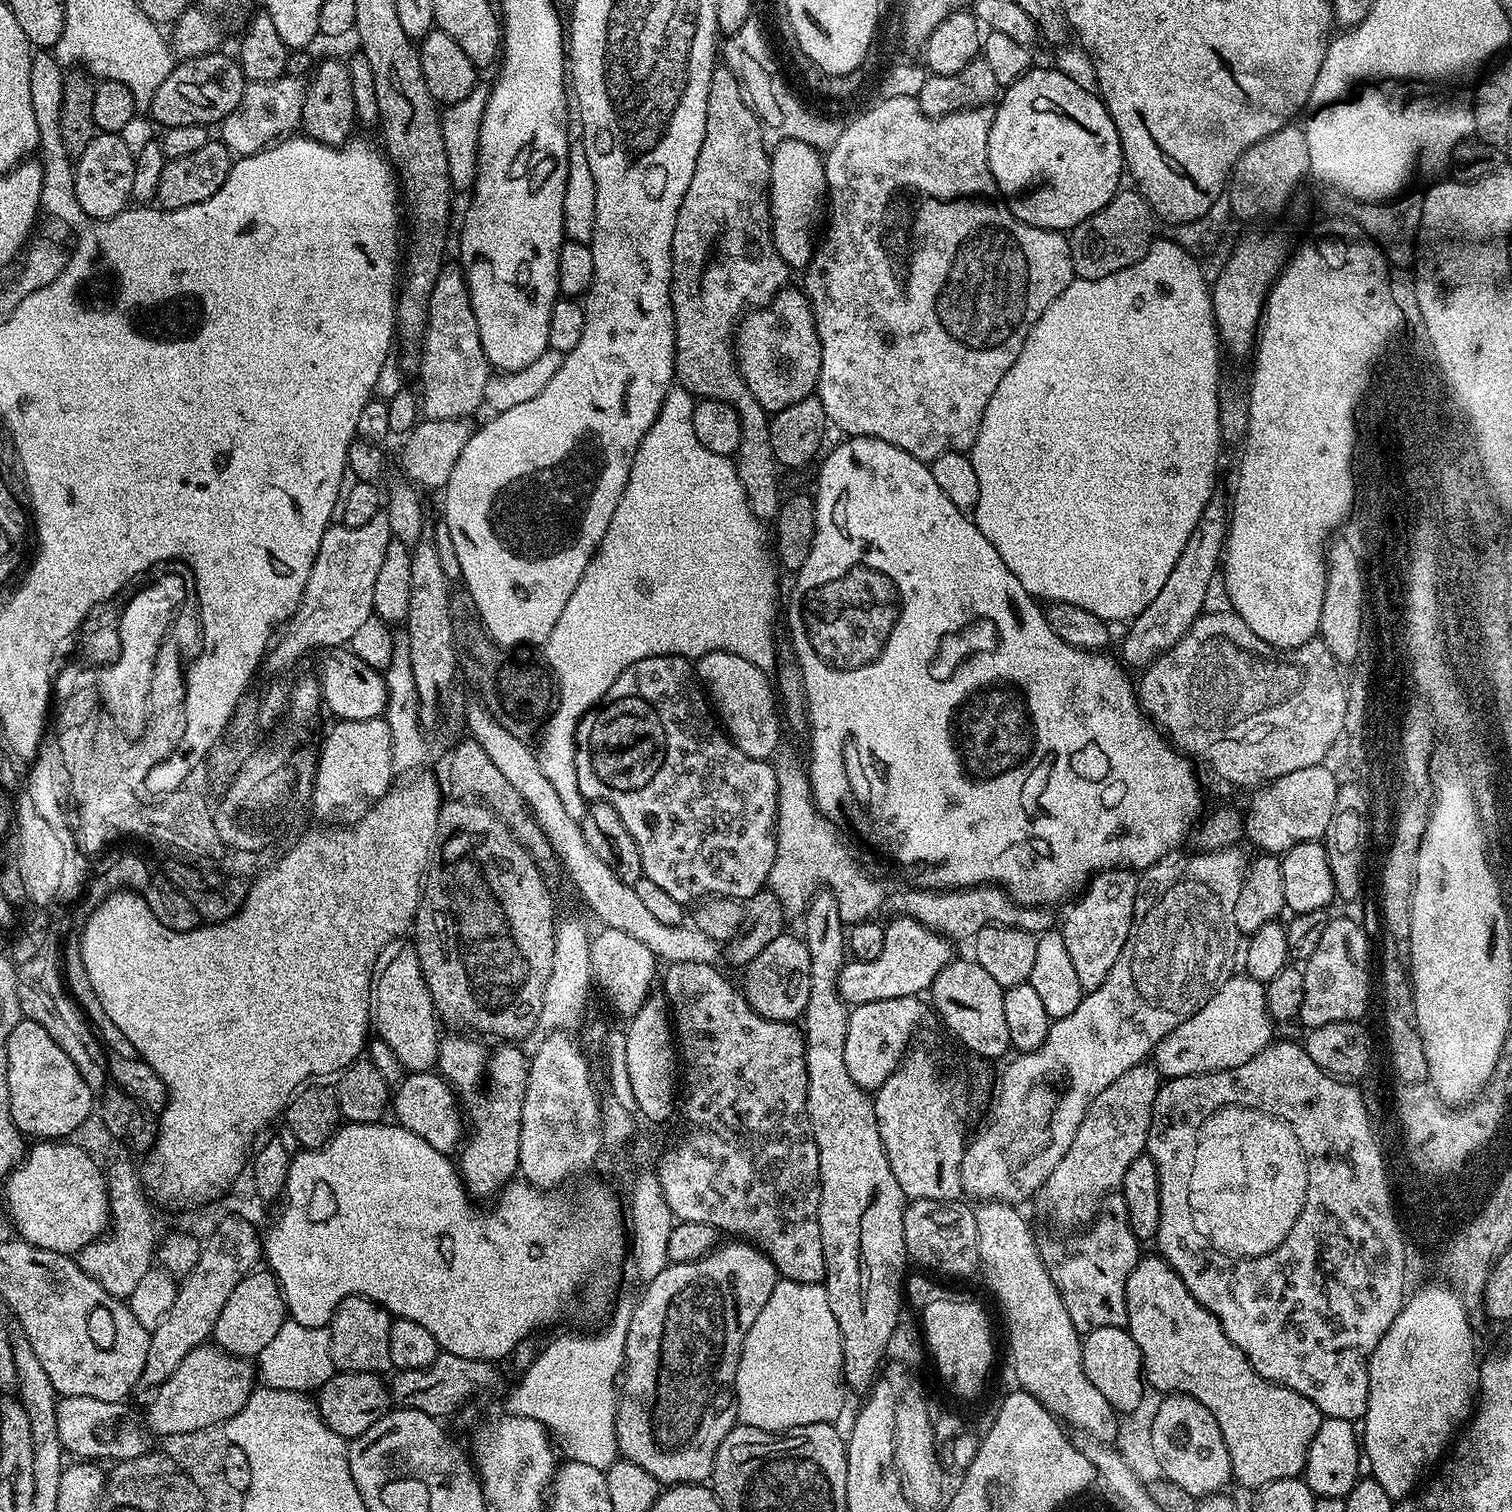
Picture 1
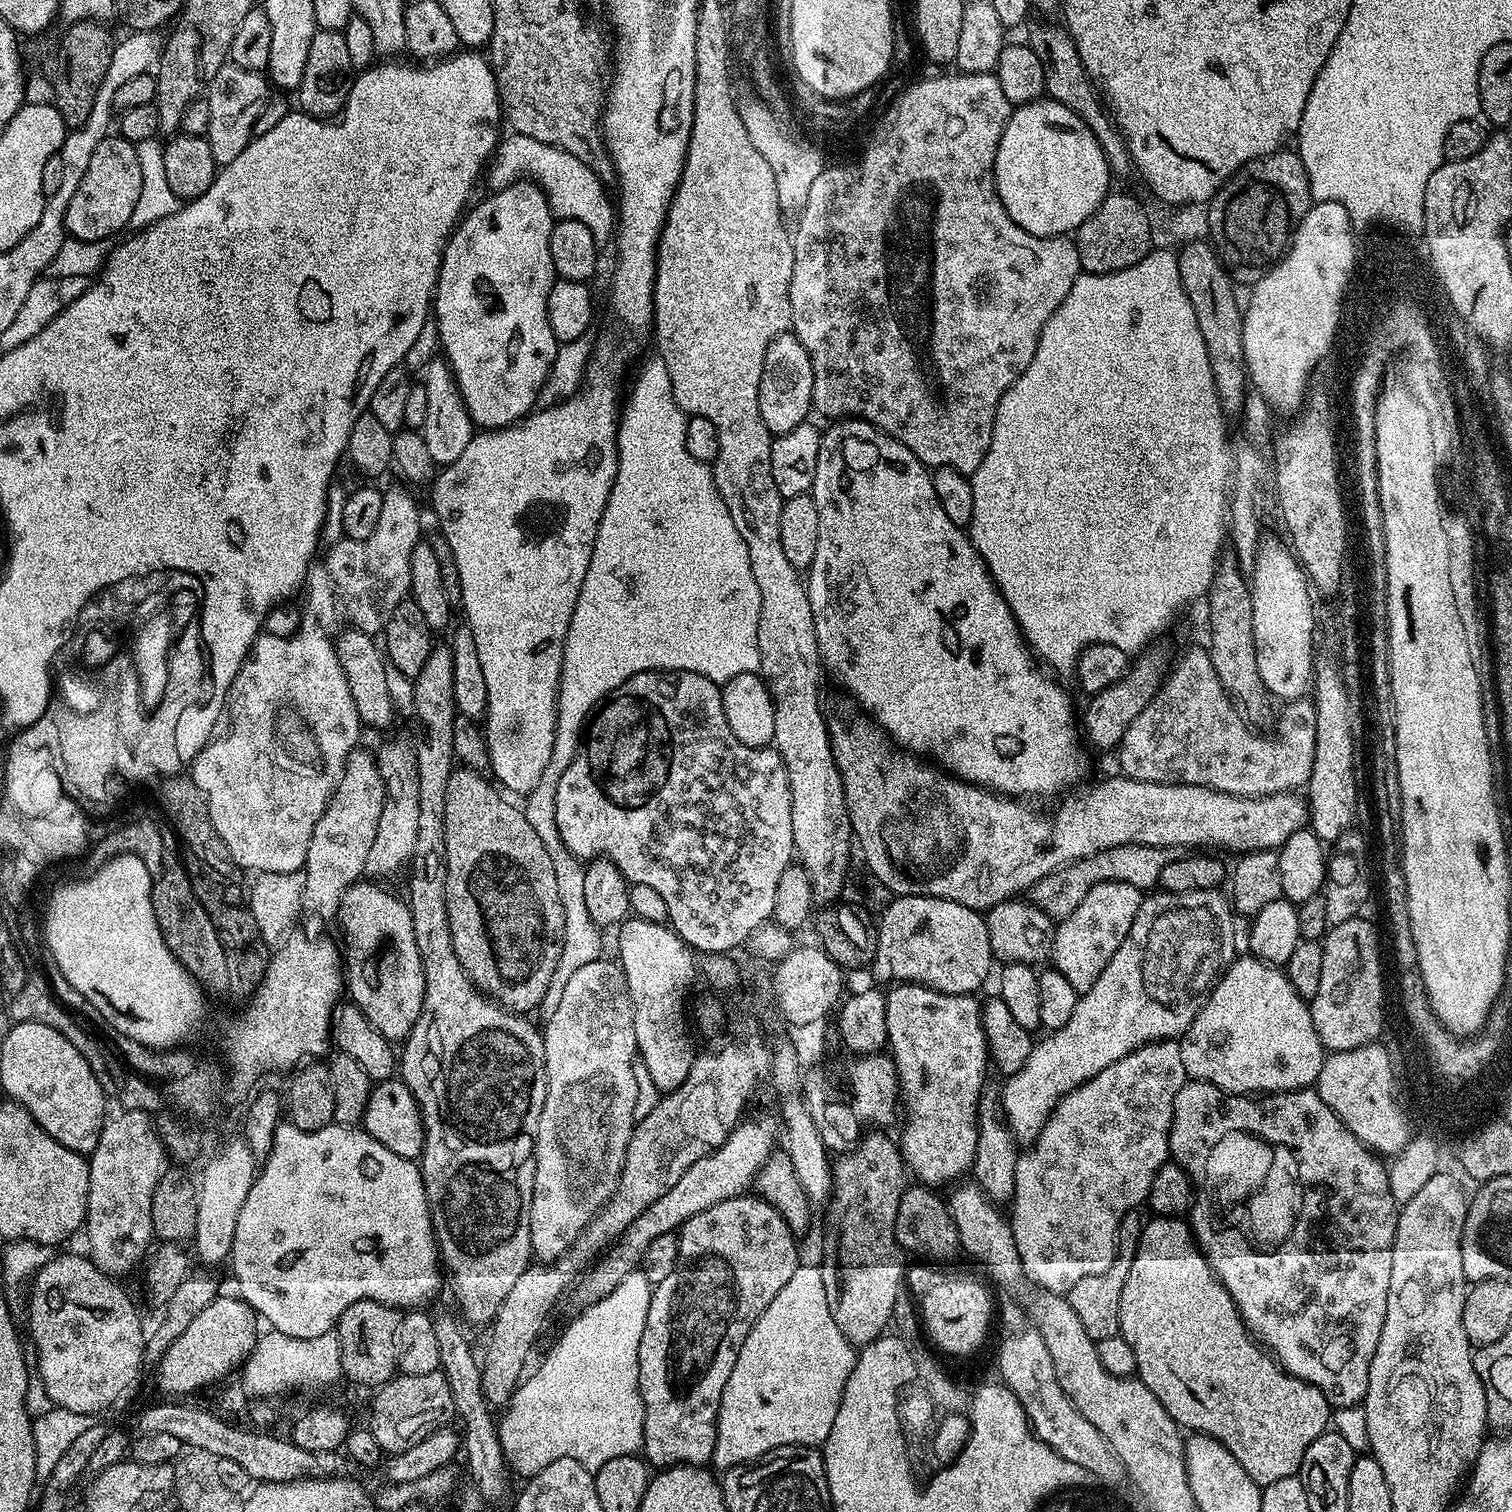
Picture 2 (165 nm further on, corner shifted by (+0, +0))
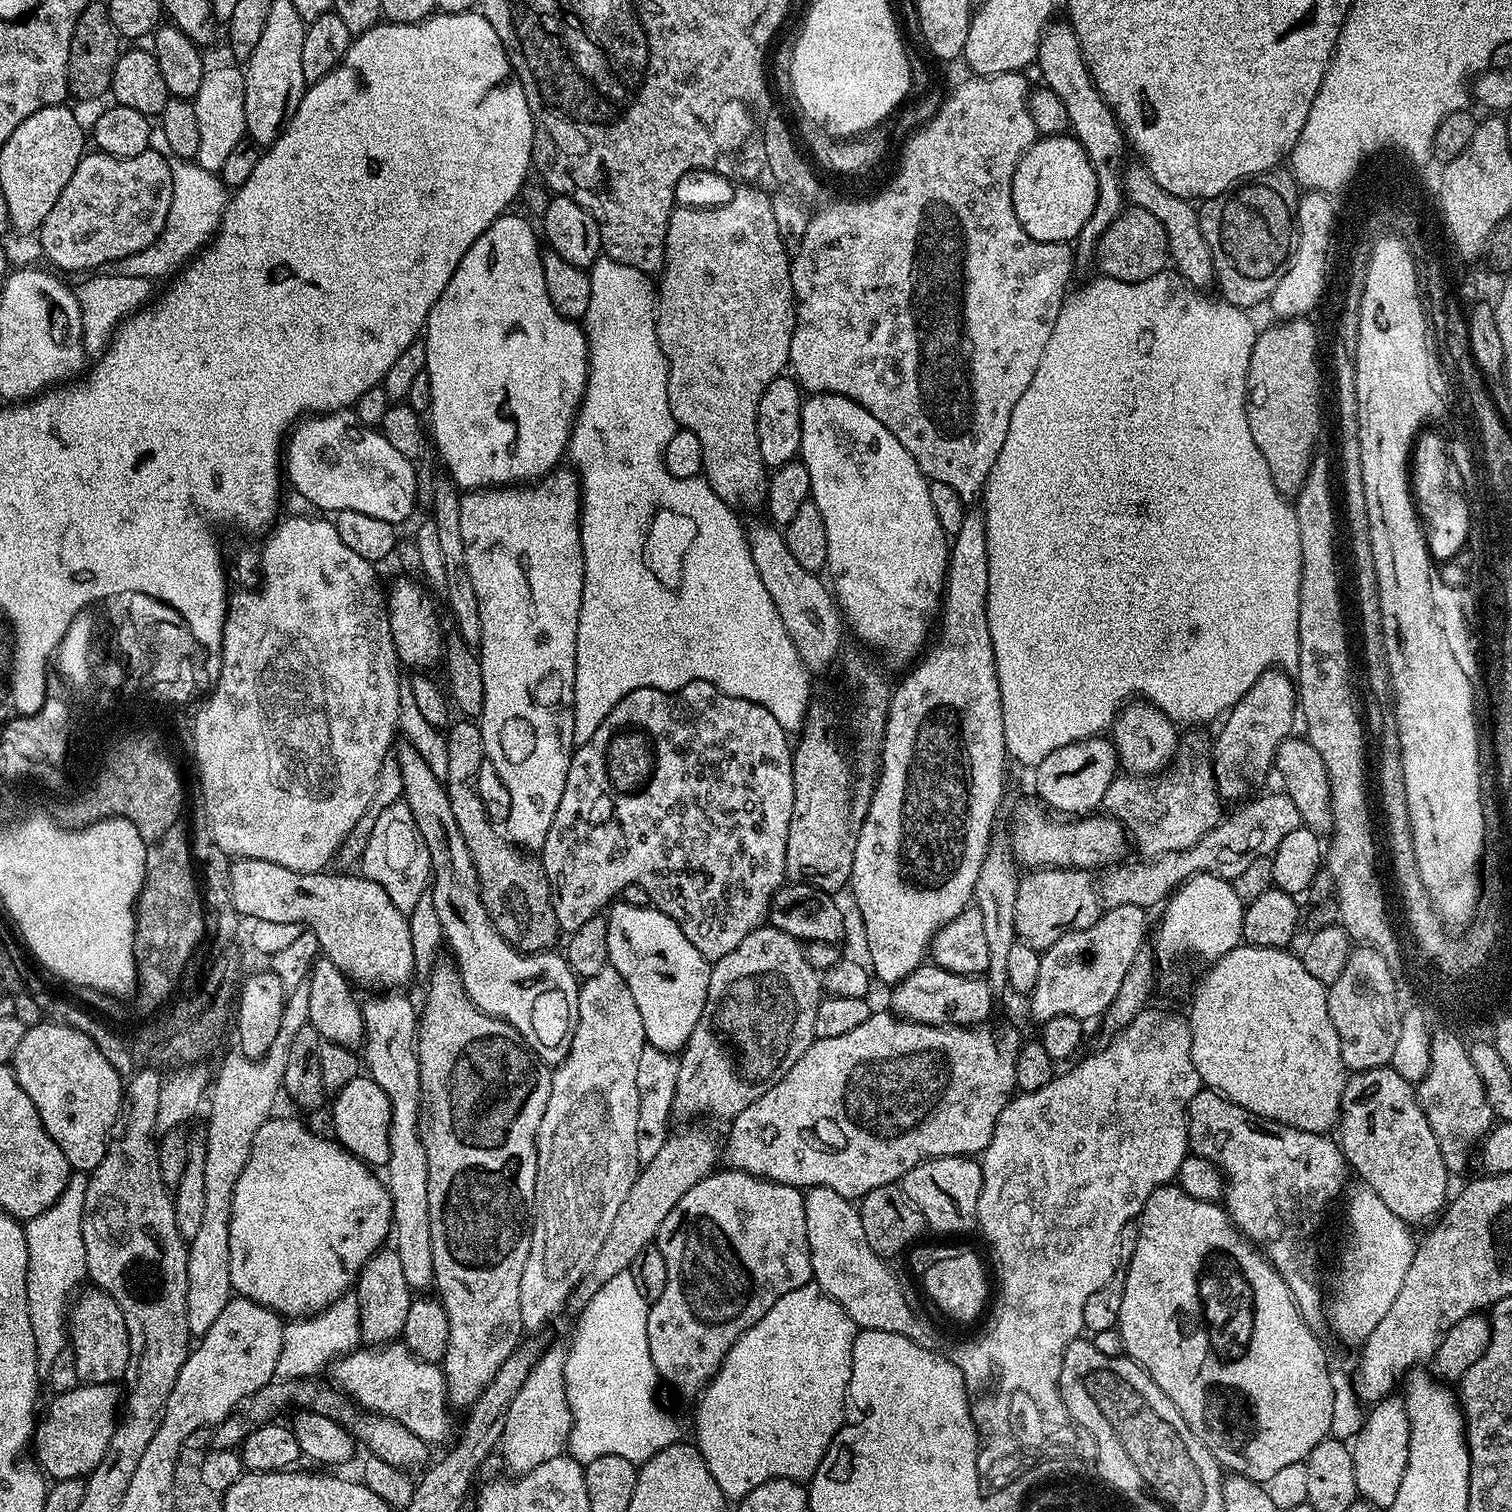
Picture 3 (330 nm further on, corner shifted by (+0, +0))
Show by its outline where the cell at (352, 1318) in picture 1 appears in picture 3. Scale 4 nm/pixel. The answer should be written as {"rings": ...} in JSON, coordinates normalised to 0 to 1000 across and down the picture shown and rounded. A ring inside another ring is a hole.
{"rings":[[[255,824],[241,835],[234,850],[234,856],[238,862],[238,885],[241,890],[251,890],[267,884],[274,853],[269,848],[269,843],[266,843],[261,825]]]}

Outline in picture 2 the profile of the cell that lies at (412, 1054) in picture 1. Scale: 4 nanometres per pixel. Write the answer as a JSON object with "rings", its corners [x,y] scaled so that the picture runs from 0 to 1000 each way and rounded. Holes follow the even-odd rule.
{"rings":[[[236,583],[230,587],[225,595],[224,611],[228,613],[226,630],[229,633],[229,656],[233,658],[232,663],[241,669],[242,673],[259,689],[270,687],[276,671],[279,671],[280,662],[280,642],[276,631],[276,623],[274,623],[274,610],[269,597],[259,590],[251,587],[251,584]]]}

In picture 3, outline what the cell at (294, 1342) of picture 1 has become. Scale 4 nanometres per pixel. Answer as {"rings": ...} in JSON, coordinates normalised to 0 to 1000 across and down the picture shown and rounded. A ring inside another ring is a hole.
{"rings":[[[235,856],[224,857],[218,864],[206,870],[193,872],[188,875],[187,896],[184,896],[183,910],[186,913],[209,911],[218,903],[239,891],[238,862]]]}

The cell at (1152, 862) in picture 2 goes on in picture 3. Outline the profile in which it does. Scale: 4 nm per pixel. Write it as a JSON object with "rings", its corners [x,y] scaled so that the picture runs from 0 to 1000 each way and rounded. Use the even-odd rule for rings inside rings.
{"rings":[[[847,522],[840,524],[839,526],[827,529],[820,533],[823,534],[819,535],[813,542],[812,540],[808,542],[804,548],[800,549],[794,556],[784,562],[769,565],[754,570],[757,571],[741,570],[733,573],[729,577],[731,579],[727,580],[726,582],[728,599],[731,601],[753,599],[761,602],[764,598],[769,599],[781,585],[784,585],[787,580],[792,579],[793,577],[814,583],[819,578],[821,578],[821,575],[824,575],[824,573],[827,573],[827,570],[835,566],[841,567],[845,557],[848,557],[848,554],[851,554],[853,549],[860,547],[860,539],[854,528]]]}

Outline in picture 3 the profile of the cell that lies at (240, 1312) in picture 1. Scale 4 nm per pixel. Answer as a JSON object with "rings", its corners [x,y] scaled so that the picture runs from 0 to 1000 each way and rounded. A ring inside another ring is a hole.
{"rings":[[[52,915],[46,921],[35,923],[34,929],[26,937],[22,944],[22,966],[28,972],[30,977],[35,979],[42,978],[54,978],[61,976],[61,974],[67,967],[70,959],[73,956],[73,951],[78,941],[78,932],[81,929],[81,921],[77,915],[57,915]]]}

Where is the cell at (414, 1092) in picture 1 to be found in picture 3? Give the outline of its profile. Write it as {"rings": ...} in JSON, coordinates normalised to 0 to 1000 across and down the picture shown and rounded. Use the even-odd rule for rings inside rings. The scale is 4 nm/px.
{"rings":[[[239,710],[234,716],[229,716],[226,721],[222,723],[220,730],[220,746],[222,753],[229,761],[244,771],[256,771],[258,766],[258,743],[259,742],[259,731],[255,721],[250,718],[245,712]]]}

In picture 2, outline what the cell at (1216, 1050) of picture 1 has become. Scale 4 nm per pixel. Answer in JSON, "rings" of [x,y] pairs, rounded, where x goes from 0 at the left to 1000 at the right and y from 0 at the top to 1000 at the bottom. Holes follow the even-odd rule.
{"rings":[[[825,634],[815,636],[780,688],[786,714],[802,717],[815,725],[868,720],[877,694],[869,681],[866,662],[857,657],[846,640]]]}

